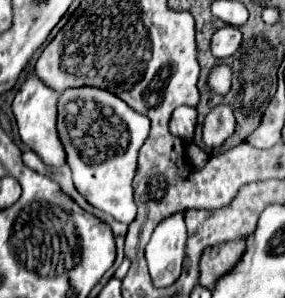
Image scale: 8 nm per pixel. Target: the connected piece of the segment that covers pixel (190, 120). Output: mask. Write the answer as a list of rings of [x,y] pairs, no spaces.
[[[181,106],[171,116],[171,132],[175,136],[181,136],[185,142],[193,140],[195,124],[197,124],[197,108]]]

